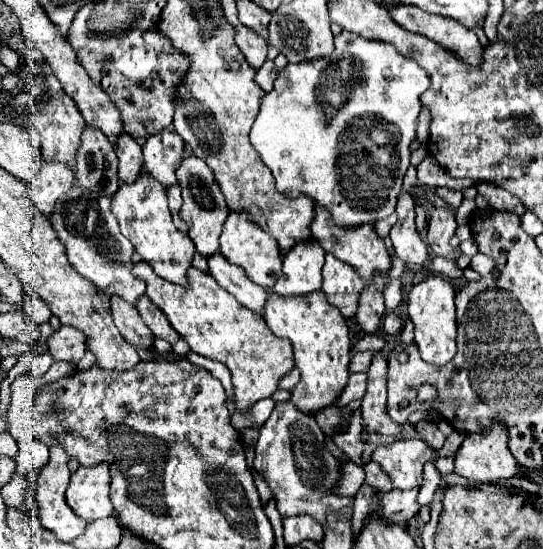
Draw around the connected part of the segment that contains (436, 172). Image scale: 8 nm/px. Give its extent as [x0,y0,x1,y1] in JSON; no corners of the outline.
[417,155,477,189]

